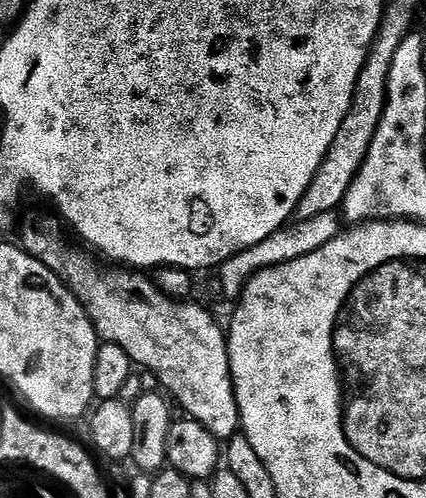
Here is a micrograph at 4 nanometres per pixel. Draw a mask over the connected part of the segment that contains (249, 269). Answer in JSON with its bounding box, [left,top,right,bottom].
[217,212,341,302]

